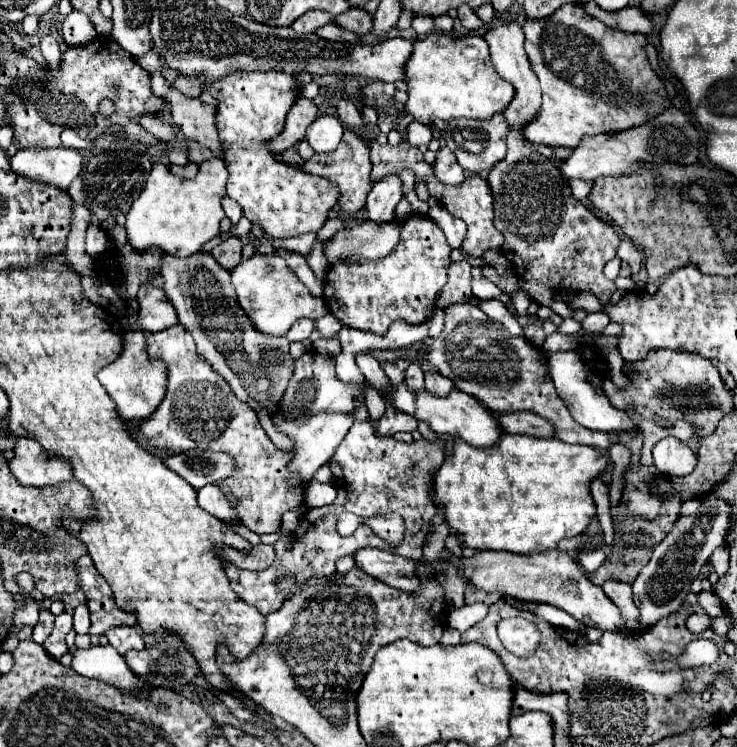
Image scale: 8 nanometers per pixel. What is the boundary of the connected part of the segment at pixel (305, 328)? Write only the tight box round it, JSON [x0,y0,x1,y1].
[286,319,314,341]

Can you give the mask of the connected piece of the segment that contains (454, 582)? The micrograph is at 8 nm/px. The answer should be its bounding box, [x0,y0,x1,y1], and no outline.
[424,523,646,637]

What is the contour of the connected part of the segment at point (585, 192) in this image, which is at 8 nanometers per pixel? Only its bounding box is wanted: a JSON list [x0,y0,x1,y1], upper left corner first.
[570,181,594,201]

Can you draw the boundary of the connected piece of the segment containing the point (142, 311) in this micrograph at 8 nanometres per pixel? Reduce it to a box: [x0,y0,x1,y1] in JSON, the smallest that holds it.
[138,285,178,333]

